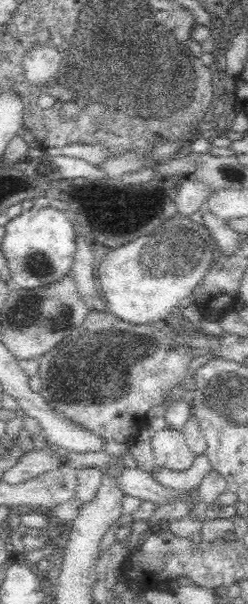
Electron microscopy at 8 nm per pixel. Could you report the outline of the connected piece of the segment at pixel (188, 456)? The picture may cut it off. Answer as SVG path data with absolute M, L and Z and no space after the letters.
M163 428L163 430L153 430L151 438L151 448L157 458L157 462L163 468L169 470L187 470L197 456L193 456L191 448L187 446L183 430L173 430L173 428Z

